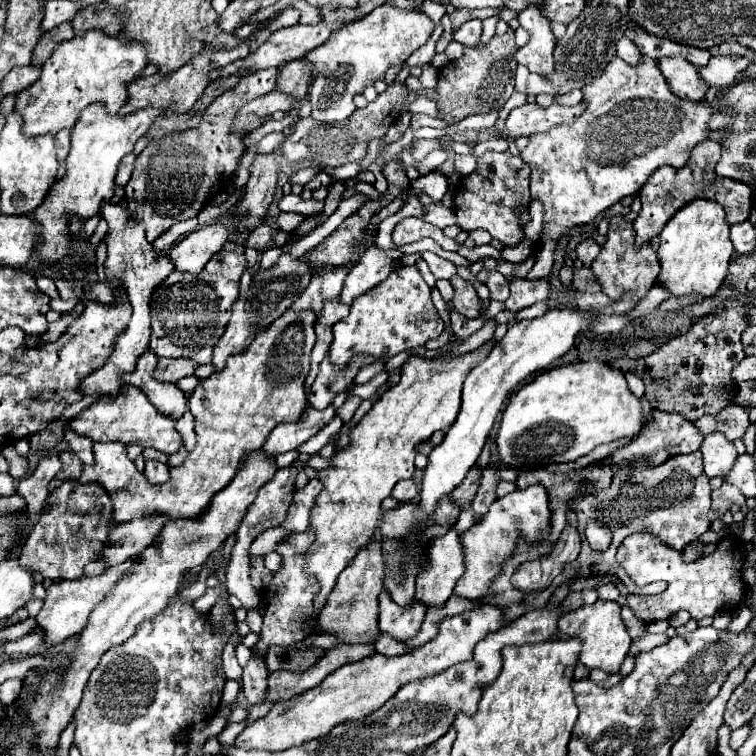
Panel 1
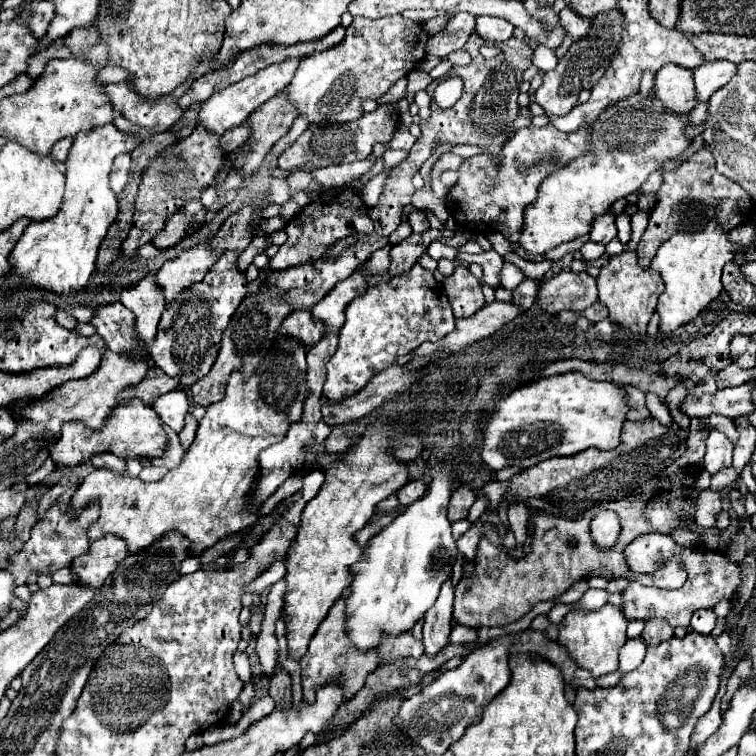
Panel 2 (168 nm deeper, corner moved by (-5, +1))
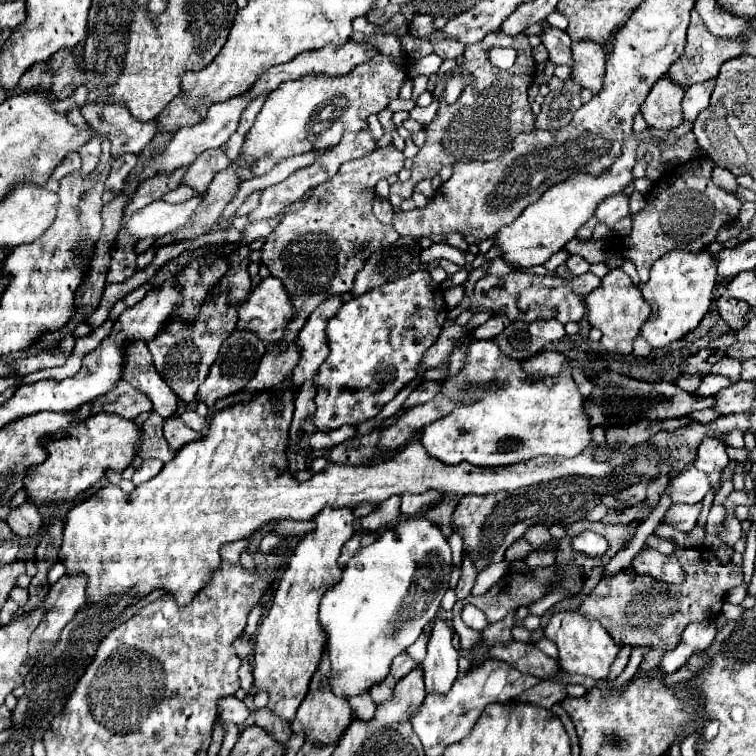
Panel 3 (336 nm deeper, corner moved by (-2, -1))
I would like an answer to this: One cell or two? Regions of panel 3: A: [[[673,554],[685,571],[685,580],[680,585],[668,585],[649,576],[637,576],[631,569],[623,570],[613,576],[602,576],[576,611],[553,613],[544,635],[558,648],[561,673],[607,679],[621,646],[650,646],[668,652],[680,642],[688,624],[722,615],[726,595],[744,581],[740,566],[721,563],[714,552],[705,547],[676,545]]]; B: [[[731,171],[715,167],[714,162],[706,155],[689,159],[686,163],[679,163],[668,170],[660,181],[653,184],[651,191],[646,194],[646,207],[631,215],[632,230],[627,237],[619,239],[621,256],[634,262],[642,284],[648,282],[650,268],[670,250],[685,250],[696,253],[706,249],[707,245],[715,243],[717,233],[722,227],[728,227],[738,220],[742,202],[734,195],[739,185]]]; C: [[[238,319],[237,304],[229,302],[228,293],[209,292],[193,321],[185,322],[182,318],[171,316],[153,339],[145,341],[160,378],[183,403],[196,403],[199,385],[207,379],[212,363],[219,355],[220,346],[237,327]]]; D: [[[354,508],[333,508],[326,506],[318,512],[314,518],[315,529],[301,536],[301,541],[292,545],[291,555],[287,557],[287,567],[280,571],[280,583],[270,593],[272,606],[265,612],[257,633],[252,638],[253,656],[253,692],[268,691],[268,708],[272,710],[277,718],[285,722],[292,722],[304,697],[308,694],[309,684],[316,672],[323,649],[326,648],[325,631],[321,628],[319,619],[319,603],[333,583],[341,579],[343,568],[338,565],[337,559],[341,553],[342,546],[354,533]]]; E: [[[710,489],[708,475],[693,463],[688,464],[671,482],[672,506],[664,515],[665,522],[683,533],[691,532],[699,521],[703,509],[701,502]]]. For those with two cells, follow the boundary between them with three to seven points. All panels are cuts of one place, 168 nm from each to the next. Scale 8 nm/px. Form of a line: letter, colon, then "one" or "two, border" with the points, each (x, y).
A: two, border (577, 611), (588, 618), (595, 618), (621, 645)
B: two, border (715, 167), (712, 170), (711, 179), (721, 188), (733, 194)
C: one
D: one
E: two, border (700, 502), (686, 503), (672, 504)

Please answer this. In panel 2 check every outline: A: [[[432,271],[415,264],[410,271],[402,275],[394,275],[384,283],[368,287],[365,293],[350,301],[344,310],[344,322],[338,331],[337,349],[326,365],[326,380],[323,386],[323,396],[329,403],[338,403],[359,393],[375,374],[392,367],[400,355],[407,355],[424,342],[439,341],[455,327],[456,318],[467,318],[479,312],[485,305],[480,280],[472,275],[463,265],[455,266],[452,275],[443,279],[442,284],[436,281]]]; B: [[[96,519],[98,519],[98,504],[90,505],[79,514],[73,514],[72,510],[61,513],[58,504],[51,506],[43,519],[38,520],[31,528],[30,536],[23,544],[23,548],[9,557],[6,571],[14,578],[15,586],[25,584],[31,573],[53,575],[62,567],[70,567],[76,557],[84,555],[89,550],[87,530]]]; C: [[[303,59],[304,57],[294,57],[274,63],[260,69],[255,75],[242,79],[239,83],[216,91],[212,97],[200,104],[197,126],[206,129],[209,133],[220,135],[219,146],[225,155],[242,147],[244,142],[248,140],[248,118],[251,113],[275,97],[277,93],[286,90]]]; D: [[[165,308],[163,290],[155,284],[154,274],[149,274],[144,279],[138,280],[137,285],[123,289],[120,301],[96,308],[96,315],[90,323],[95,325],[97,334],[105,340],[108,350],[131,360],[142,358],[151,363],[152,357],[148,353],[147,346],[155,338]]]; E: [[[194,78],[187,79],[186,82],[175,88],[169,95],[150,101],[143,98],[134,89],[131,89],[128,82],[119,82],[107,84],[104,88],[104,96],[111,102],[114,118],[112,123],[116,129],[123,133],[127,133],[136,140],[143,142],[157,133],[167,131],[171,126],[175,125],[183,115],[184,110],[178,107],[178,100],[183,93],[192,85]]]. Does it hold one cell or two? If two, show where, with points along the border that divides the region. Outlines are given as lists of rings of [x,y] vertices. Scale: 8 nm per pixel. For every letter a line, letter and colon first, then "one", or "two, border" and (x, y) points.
A: two, border (442, 284), (441, 287), (455, 318)
B: one
C: two, border (247, 122), (244, 121), (228, 128), (220, 135)
D: two, border (119, 301), (134, 314), (136, 336), (138, 341), (146, 347)
E: one

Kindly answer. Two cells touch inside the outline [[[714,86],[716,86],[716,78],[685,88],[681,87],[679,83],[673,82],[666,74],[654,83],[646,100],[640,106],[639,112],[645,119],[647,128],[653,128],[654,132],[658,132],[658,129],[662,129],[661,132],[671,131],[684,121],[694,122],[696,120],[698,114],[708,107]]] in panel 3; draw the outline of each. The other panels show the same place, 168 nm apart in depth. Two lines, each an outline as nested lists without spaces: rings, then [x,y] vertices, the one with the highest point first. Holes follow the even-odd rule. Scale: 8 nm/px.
[[[668,74],[657,79],[639,109],[647,128],[653,128],[654,132],[662,129],[661,132],[664,132],[682,124],[685,121],[681,106],[684,94],[685,87],[673,82]]]
[[[716,78],[685,88],[684,98],[681,103],[685,121],[694,122],[698,114],[708,107],[714,86],[716,86]]]

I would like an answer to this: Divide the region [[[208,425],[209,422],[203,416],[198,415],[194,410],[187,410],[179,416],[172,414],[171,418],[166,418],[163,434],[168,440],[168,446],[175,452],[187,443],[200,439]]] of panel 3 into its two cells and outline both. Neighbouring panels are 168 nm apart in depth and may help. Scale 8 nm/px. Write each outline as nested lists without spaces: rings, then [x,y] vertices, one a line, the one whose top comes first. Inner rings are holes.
[[[194,410],[184,411],[184,413],[181,413],[179,416],[182,418],[182,421],[184,421],[184,424],[188,425],[193,431],[205,433],[208,428],[209,422],[207,422],[207,419],[198,415]]]
[[[172,414],[171,418],[166,418],[165,420],[163,434],[168,440],[168,446],[175,452],[187,443],[200,439],[202,433],[193,431],[188,425],[184,424],[180,416]]]

